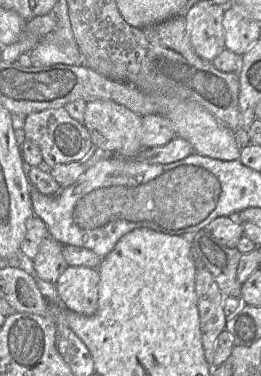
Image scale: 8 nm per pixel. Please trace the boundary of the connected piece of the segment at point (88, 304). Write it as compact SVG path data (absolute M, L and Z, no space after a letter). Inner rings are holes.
M68 265L55 283L59 303L82 315L95 314L99 279L97 268Z

